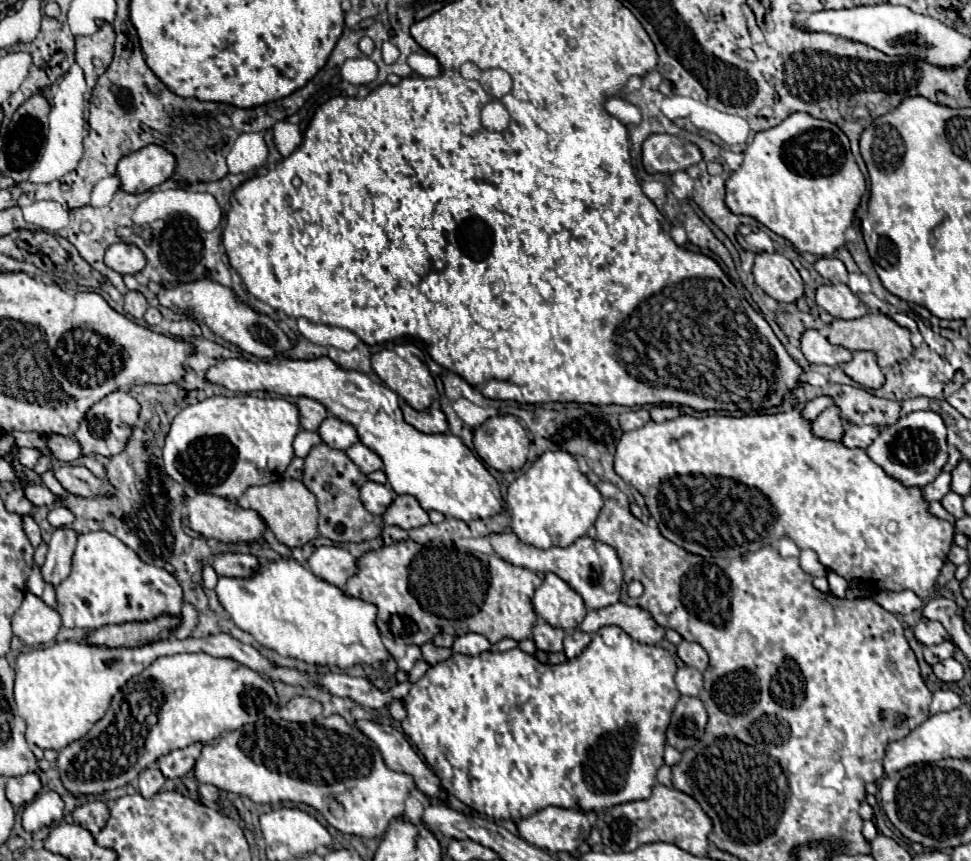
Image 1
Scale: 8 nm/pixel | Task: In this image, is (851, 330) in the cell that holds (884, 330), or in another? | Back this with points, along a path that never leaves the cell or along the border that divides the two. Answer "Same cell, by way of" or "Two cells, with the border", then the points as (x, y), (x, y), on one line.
Same cell, by way of (868, 320)

